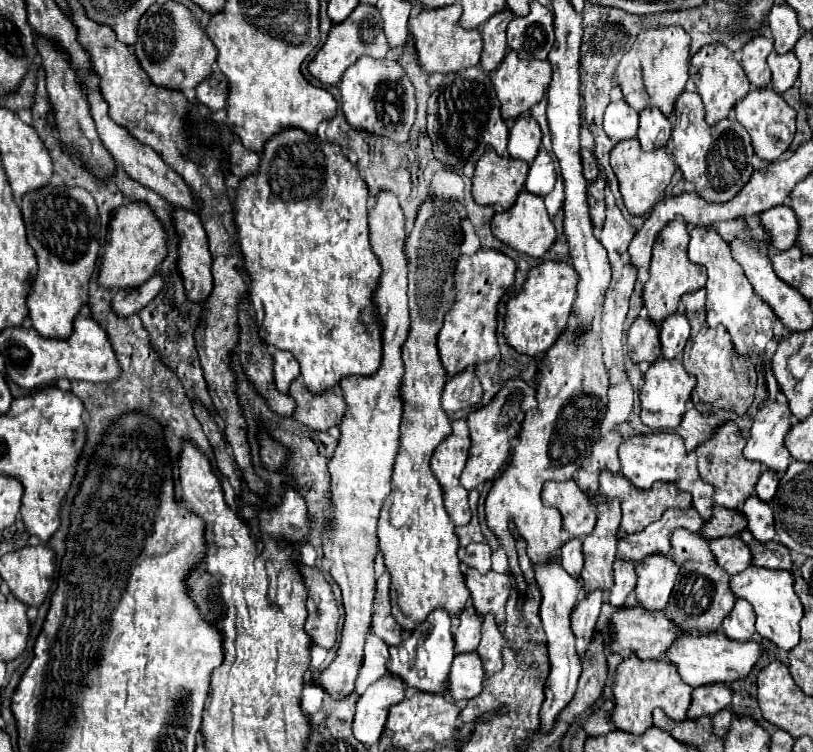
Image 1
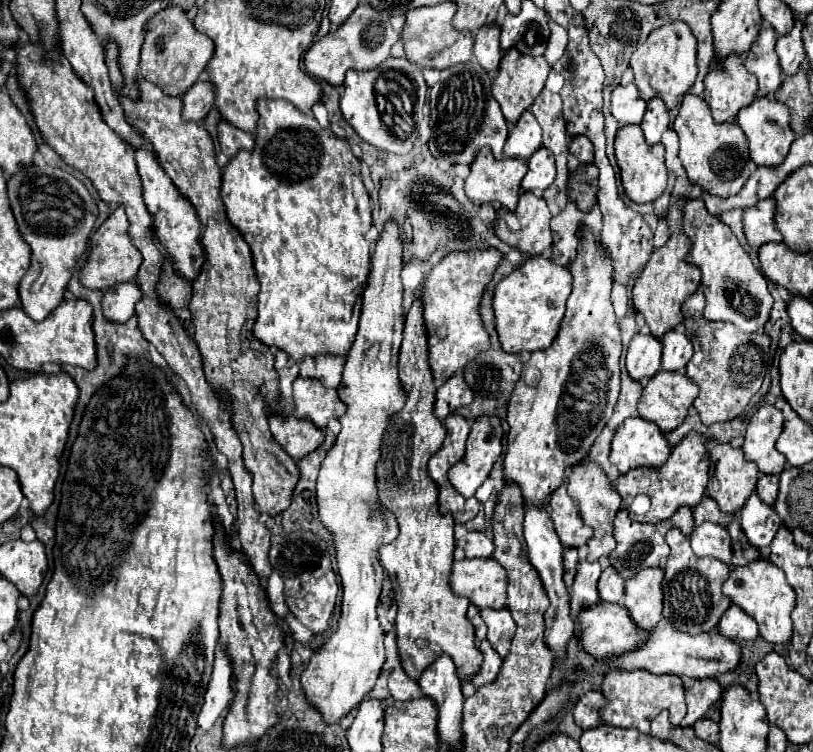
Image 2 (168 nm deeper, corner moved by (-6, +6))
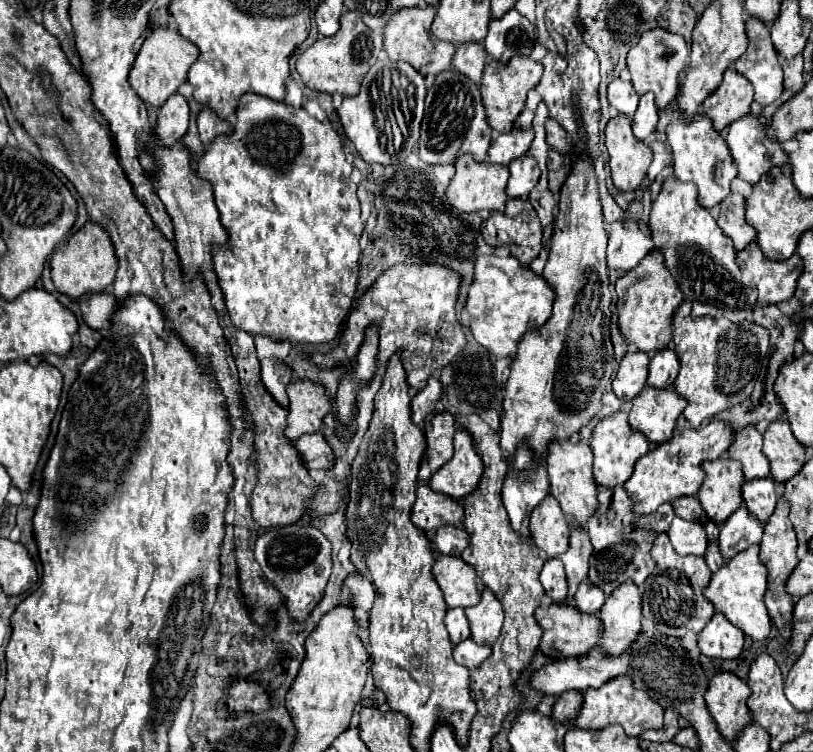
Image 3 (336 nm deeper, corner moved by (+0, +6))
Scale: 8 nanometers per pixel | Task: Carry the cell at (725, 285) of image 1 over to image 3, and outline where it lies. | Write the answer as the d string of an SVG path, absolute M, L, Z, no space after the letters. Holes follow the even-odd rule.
M667 178L659 198L653 202L649 228L655 248L665 254L665 264L675 276L685 300L691 300L691 316L727 318L741 324L751 318L757 304L757 292L743 286L741 268L737 266L737 250L727 234L719 228L713 214L699 206L695 184L683 184L677 178Z

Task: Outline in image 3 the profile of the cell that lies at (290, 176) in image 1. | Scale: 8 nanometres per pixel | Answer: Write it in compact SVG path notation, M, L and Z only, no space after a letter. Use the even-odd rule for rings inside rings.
M247 94L239 98L237 112L235 112L235 126L231 136L219 136L215 144L205 148L203 158L197 166L197 176L211 182L215 192L215 204L221 214L221 224L229 232L229 244L225 248L215 250L215 272L219 276L219 286L225 296L225 306L229 310L231 322L235 328L251 334L251 336L263 336L273 342L289 340L289 342L303 342L303 344L323 344L337 338L341 332L341 326L349 314L351 300L355 296L357 288L357 264L359 264L359 238L363 234L363 220L357 200L357 186L351 184L349 176L353 172L353 166L347 162L347 156L341 146L339 134L333 130L329 122L319 122L311 118L303 108L293 108L285 102L267 100L265 96Z

